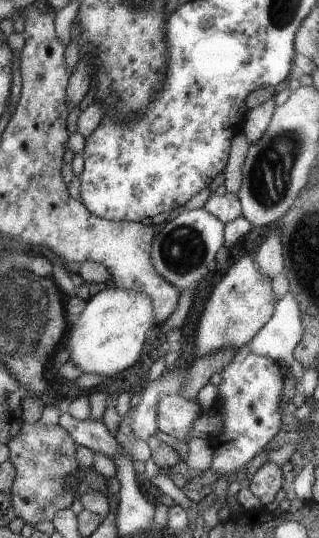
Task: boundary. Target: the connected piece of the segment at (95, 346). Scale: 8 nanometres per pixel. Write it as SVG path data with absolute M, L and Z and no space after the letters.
M100 286L93 289L83 311L68 320L61 348L69 351L66 362L72 361L82 373L109 377L138 360L144 335L155 326L151 300L143 292Z

